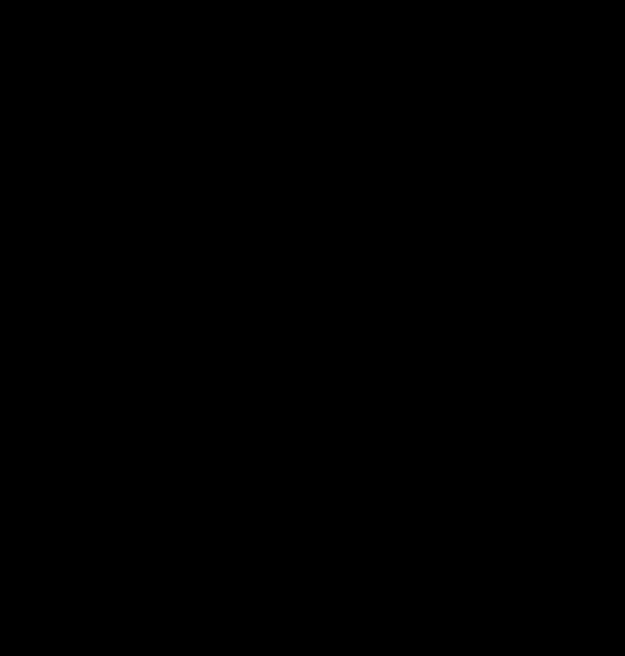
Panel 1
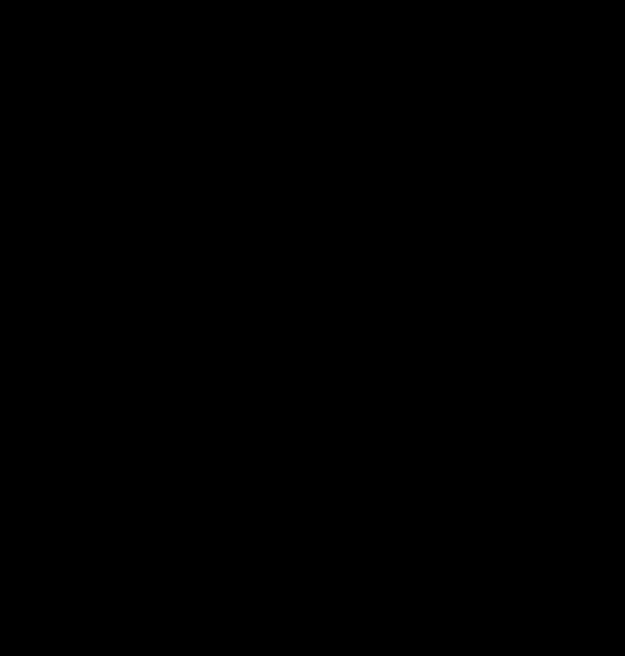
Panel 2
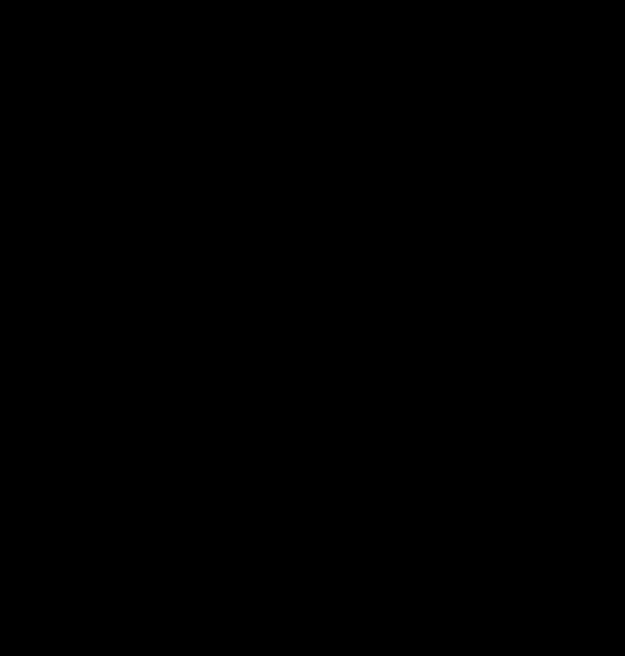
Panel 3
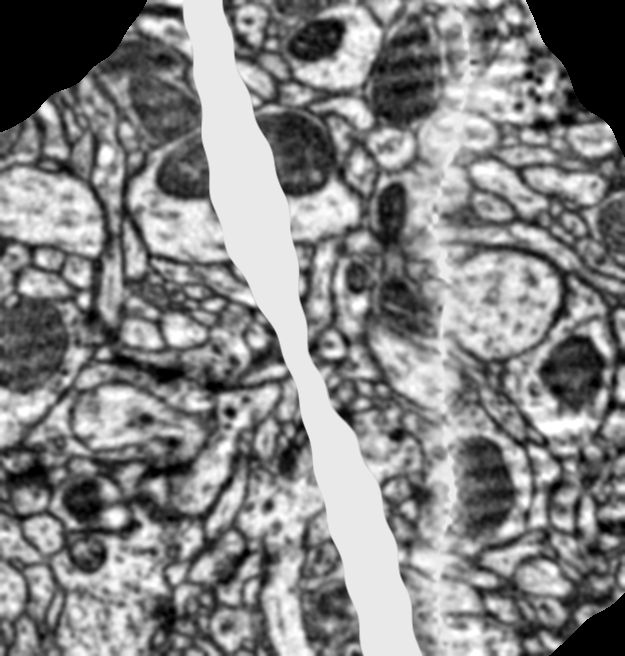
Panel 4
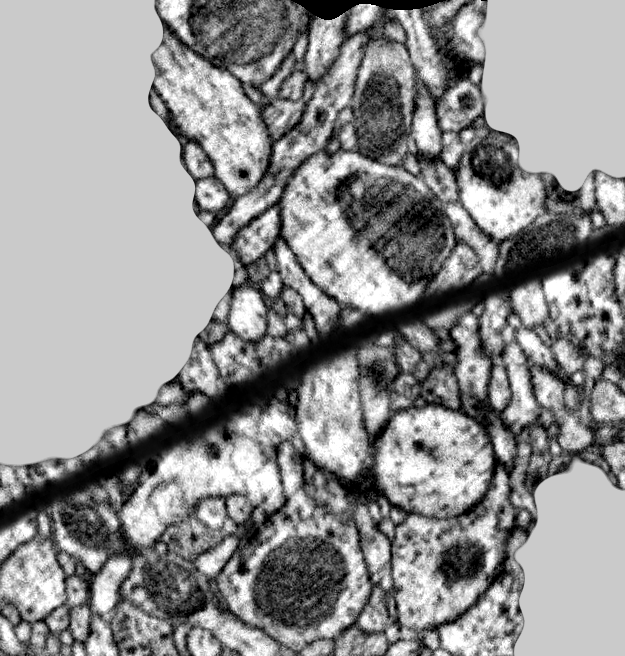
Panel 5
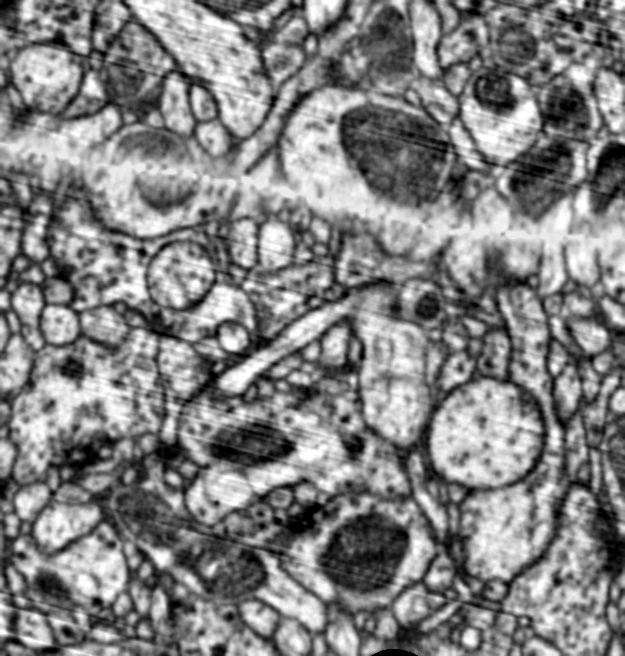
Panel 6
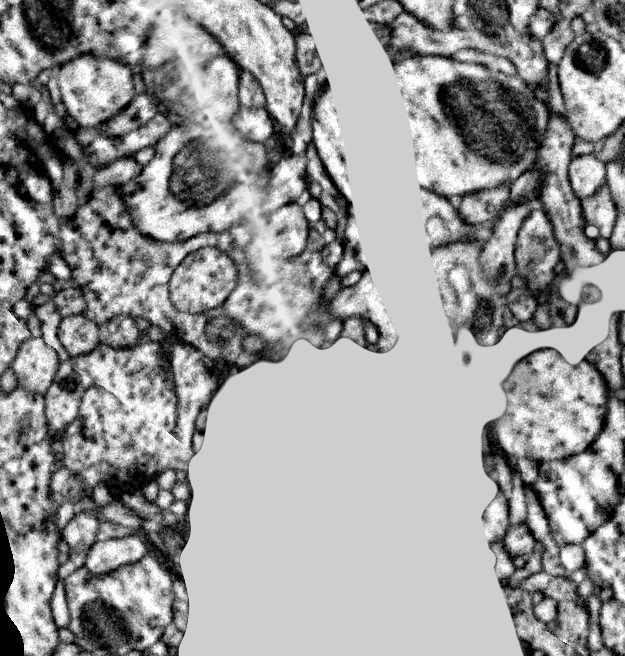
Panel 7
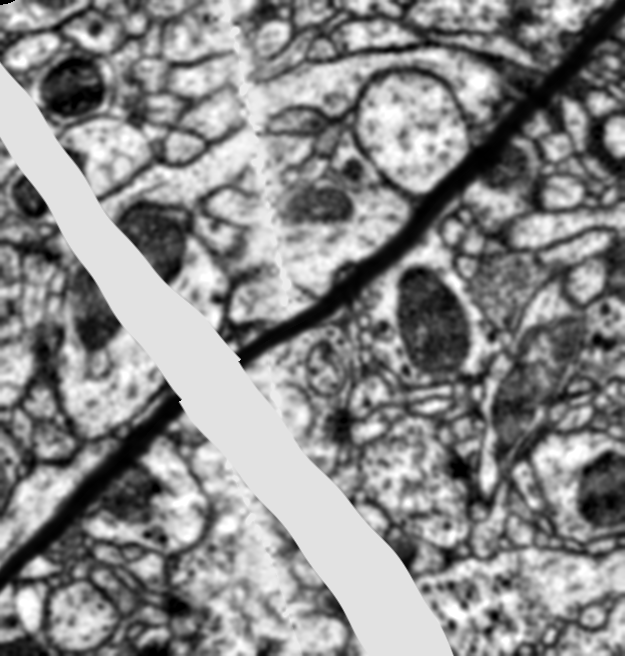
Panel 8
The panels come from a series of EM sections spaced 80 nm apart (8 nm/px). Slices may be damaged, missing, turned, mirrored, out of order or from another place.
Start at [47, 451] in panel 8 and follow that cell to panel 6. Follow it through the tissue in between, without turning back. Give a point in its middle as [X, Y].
[281, 62]

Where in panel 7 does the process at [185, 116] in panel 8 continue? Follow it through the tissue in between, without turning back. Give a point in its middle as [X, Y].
[599, 213]

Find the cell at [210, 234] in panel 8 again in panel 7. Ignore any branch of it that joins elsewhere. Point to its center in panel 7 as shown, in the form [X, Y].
[483, 207]

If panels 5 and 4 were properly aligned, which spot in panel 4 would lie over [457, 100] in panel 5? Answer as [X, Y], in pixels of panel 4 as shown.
[241, 24]

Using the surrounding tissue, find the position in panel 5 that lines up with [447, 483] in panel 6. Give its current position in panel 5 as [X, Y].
[388, 512]

